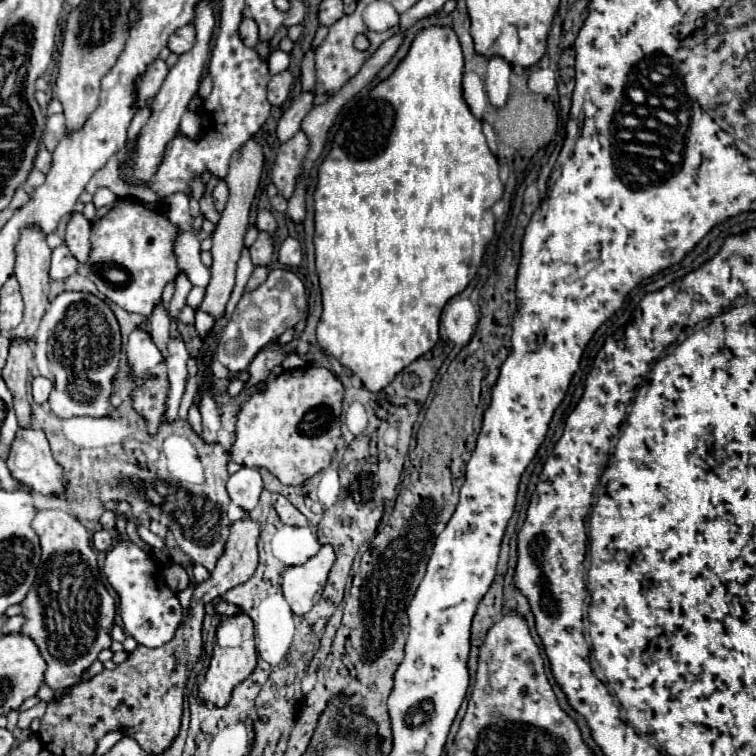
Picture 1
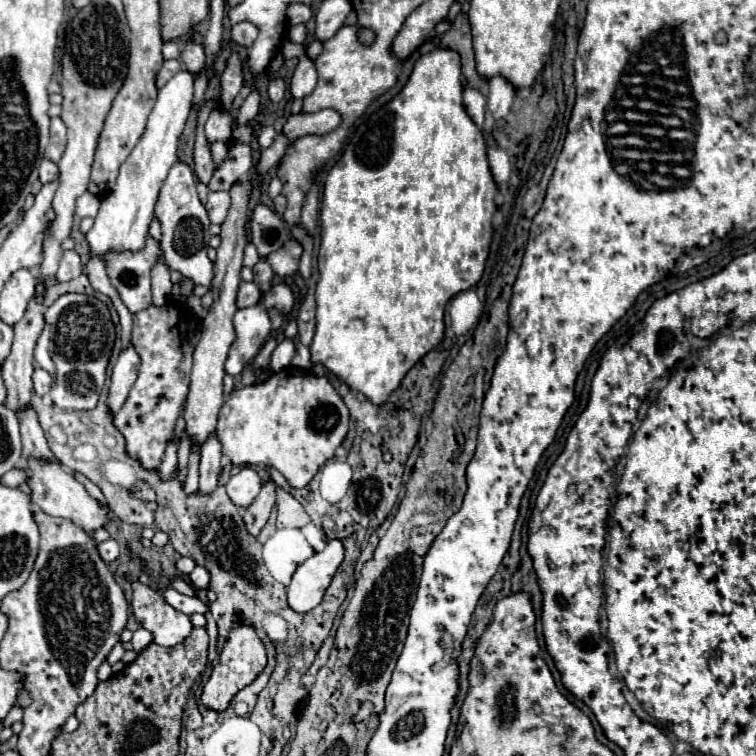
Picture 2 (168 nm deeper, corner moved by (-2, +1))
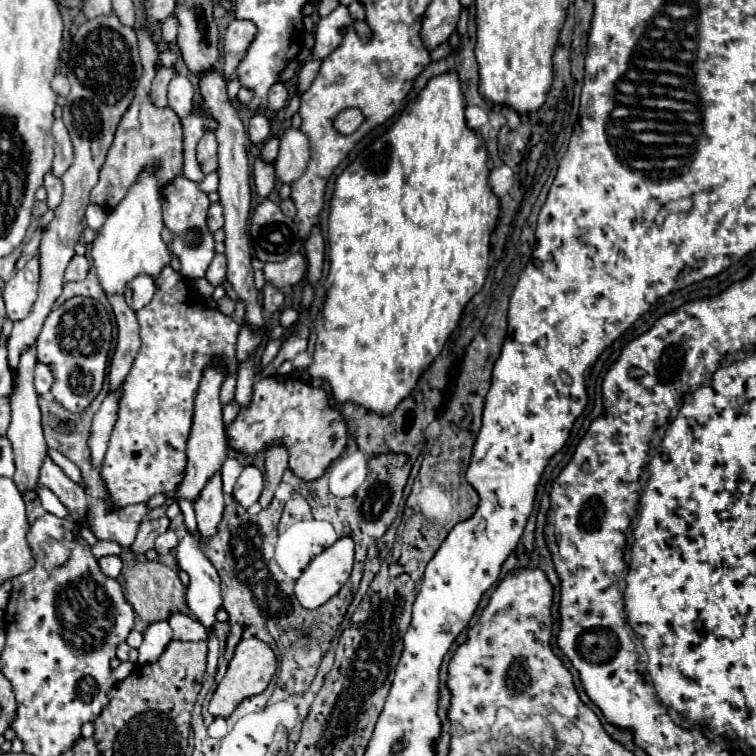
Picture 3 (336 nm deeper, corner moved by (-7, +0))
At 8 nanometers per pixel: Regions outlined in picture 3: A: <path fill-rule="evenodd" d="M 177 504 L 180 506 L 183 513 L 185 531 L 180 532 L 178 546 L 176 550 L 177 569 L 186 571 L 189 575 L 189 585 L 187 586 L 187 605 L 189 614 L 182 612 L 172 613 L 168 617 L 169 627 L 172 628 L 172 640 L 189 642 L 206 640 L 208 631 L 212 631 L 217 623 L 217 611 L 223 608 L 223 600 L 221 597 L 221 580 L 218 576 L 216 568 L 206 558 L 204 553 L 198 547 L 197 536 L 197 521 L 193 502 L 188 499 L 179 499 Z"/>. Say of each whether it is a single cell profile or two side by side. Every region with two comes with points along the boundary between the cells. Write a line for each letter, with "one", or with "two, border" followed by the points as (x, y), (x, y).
A: two, border (189, 614), (193, 615), (208, 630)

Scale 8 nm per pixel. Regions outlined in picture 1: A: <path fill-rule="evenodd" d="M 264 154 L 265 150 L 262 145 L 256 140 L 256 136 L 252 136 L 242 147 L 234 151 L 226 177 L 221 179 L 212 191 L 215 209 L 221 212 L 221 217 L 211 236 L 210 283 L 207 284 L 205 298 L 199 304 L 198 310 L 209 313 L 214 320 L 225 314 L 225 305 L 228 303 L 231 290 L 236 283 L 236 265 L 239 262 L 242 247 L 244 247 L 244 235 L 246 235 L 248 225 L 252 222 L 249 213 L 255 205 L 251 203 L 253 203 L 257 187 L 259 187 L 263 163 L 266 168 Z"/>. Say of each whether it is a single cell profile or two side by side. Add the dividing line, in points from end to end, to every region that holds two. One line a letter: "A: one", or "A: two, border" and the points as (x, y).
A: two, border (224, 179), (228, 189), (228, 197), (221, 212)

